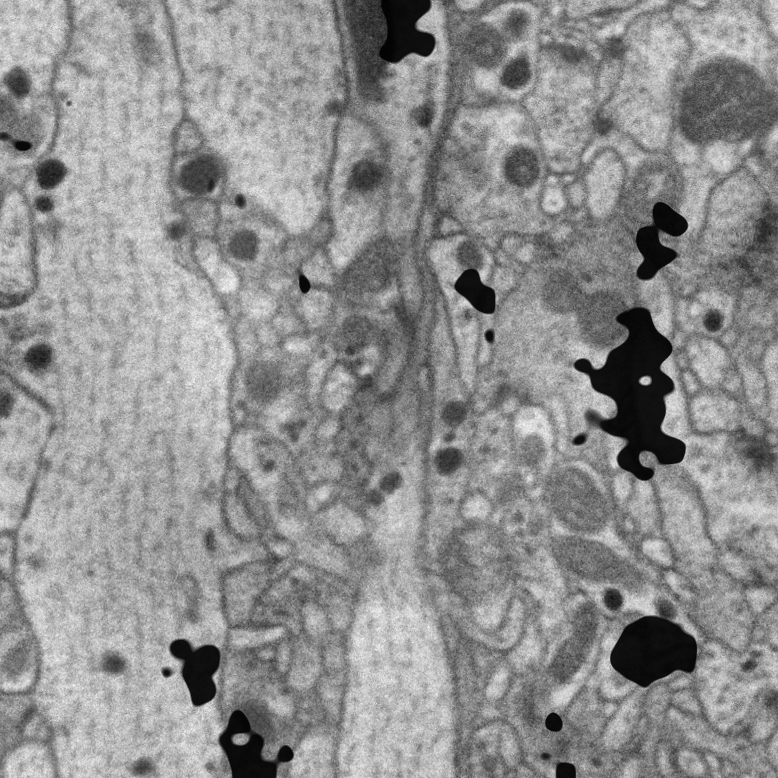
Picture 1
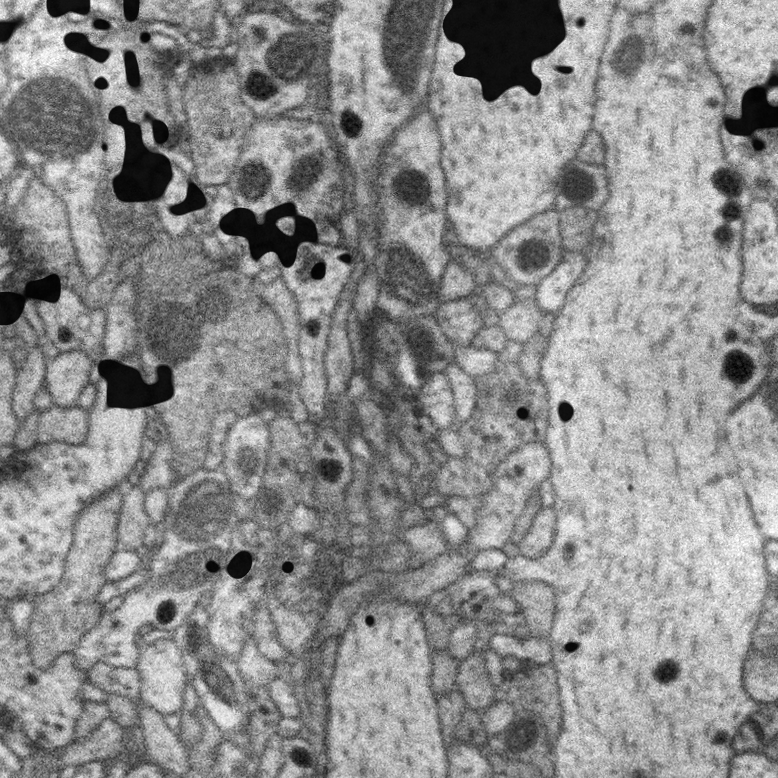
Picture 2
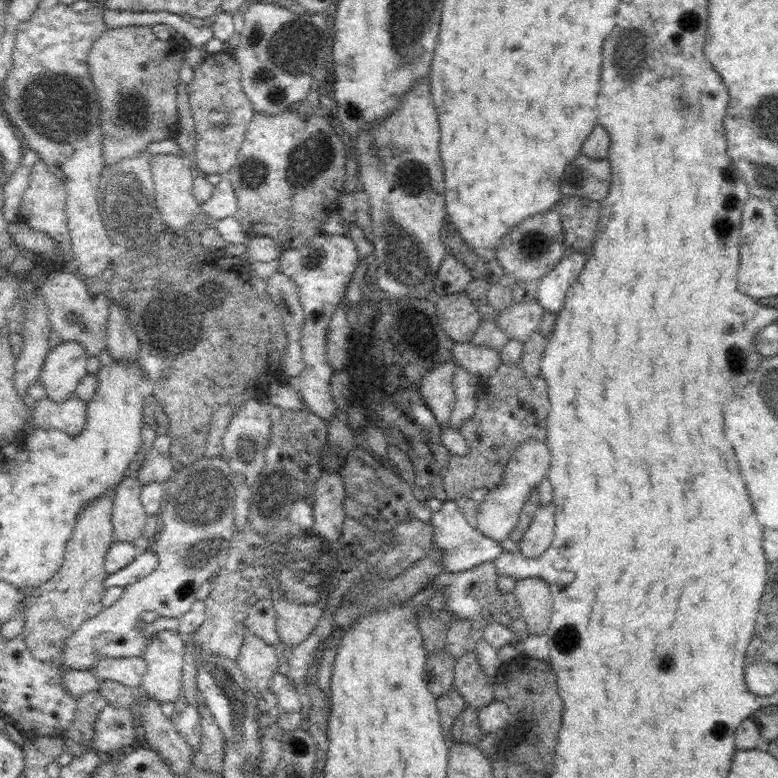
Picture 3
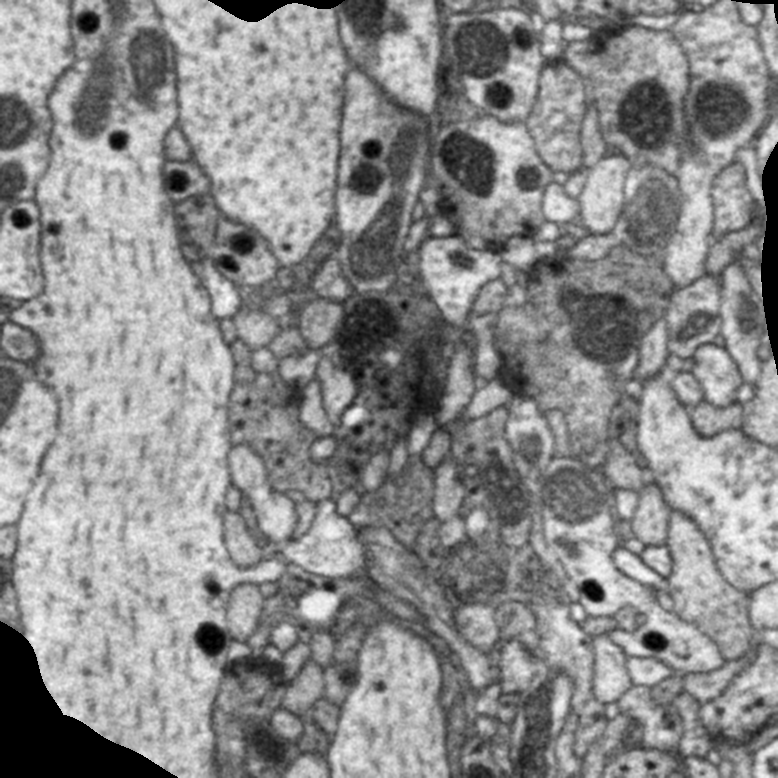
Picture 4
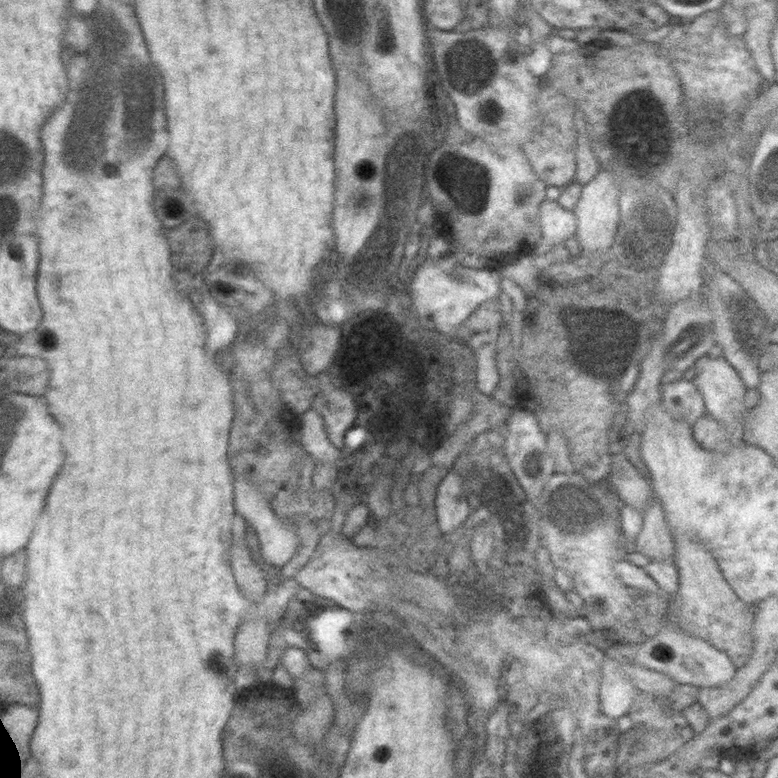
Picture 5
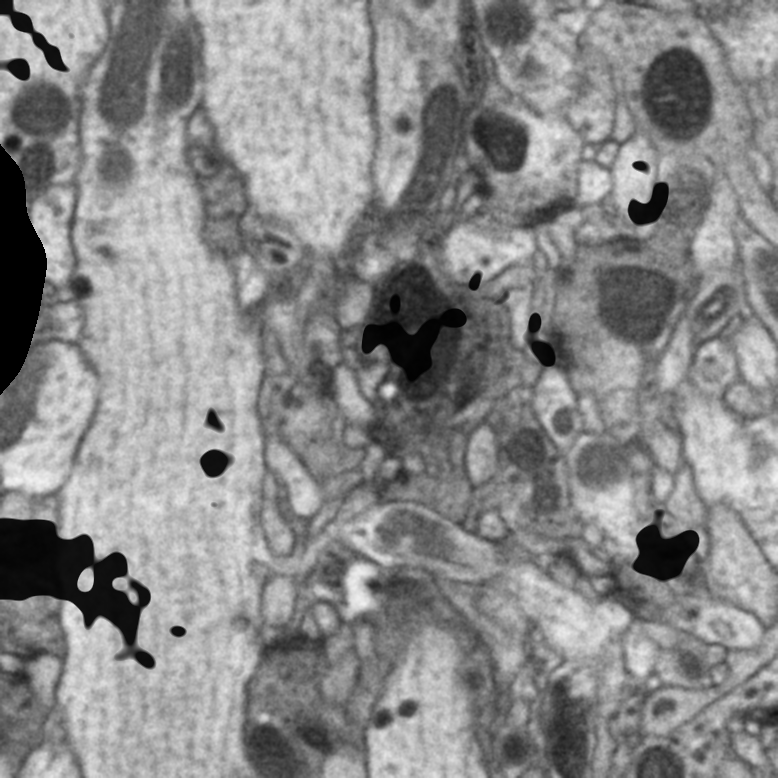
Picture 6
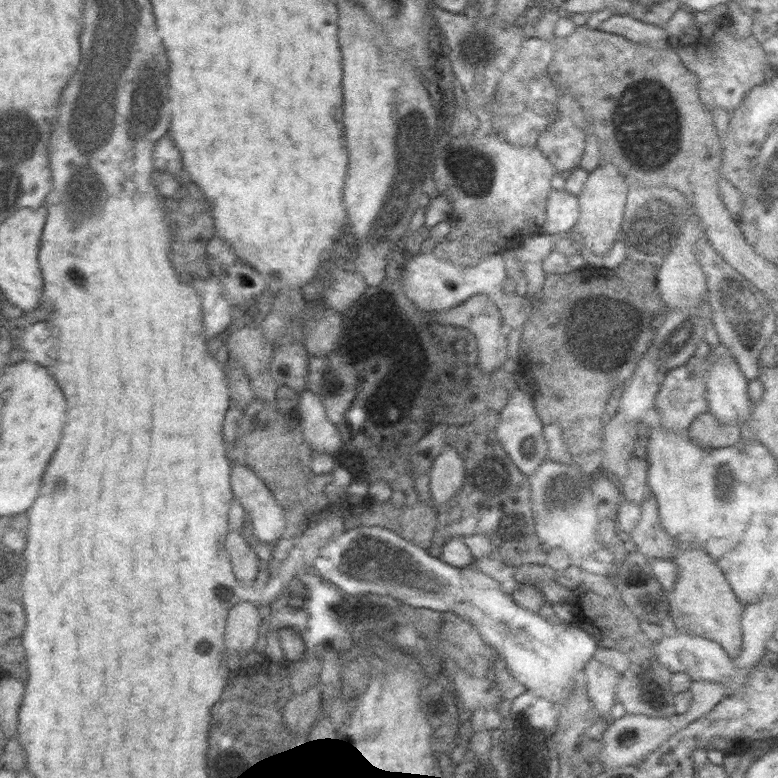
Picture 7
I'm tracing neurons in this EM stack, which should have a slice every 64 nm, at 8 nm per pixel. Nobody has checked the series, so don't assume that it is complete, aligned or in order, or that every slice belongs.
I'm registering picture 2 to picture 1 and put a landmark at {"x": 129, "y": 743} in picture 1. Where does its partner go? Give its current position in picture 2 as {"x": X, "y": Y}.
{"x": 651, "y": 752}

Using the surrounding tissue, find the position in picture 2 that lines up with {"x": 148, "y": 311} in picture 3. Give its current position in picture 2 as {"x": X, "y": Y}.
{"x": 148, "y": 323}

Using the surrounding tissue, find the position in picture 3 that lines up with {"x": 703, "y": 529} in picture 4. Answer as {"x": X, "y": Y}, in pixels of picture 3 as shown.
{"x": 74, "y": 529}

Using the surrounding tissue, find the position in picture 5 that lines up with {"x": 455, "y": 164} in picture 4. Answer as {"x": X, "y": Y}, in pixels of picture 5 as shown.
{"x": 449, "y": 182}

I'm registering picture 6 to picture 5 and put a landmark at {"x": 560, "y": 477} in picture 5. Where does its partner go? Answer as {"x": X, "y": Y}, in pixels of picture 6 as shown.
{"x": 591, "y": 434}

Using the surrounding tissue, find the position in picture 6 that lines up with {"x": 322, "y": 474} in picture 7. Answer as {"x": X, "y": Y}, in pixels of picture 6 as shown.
{"x": 356, "y": 449}

